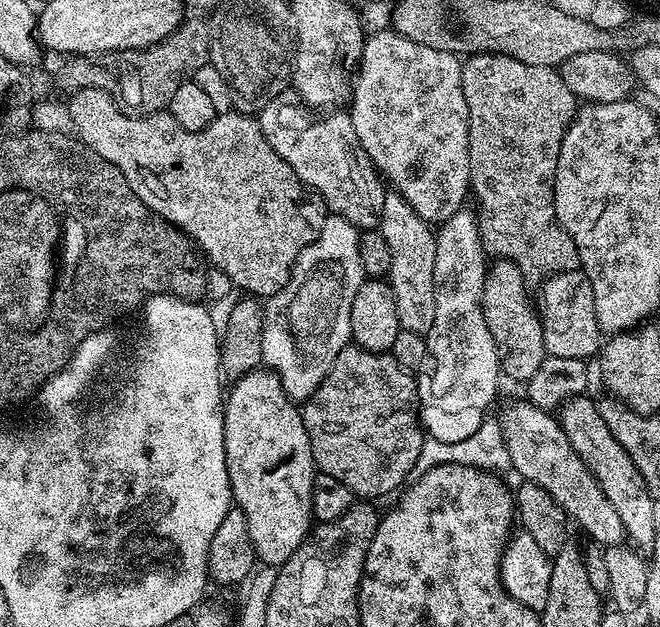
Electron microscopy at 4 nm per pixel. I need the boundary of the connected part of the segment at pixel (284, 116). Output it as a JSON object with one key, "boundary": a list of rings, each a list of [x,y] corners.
{"boundary":[[[284,99],[271,100],[258,114],[260,129],[266,142],[274,146],[274,154],[287,162],[307,188],[324,199],[329,213],[346,217],[358,230],[375,229],[380,223],[386,184],[366,150],[362,150],[351,115],[344,111],[319,116],[295,99]]]}

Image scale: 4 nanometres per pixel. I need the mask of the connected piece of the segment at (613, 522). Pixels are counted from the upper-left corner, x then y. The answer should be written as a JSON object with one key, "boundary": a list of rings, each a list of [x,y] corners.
{"boundary":[[[521,402],[512,404],[499,417],[501,430],[504,432],[506,449],[509,451],[511,471],[516,471],[521,481],[537,484],[562,506],[564,515],[573,525],[576,524],[586,535],[600,546],[620,546],[626,537],[622,518],[606,498],[602,486],[593,478],[592,471],[584,465],[582,458],[570,446],[564,428],[559,419],[543,408]]]}

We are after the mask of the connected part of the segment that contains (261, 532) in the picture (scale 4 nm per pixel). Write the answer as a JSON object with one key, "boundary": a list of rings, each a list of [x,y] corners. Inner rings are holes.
{"boundary":[[[261,366],[240,377],[231,387],[224,400],[224,449],[232,498],[235,507],[246,514],[246,530],[250,532],[257,561],[261,565],[279,566],[301,548],[314,527],[312,487],[318,469],[312,460],[310,438],[306,434],[301,409],[288,399],[275,372]]]}

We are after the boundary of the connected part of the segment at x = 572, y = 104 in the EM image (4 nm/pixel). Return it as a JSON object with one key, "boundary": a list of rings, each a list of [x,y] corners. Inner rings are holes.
{"boundary":[[[483,57],[468,64],[463,94],[468,111],[468,186],[471,199],[476,199],[474,211],[485,249],[493,257],[514,262],[528,282],[543,282],[559,272],[577,271],[580,255],[570,234],[556,221],[554,210],[554,174],[564,132],[578,111],[576,96],[555,67],[530,66],[499,57]]]}

